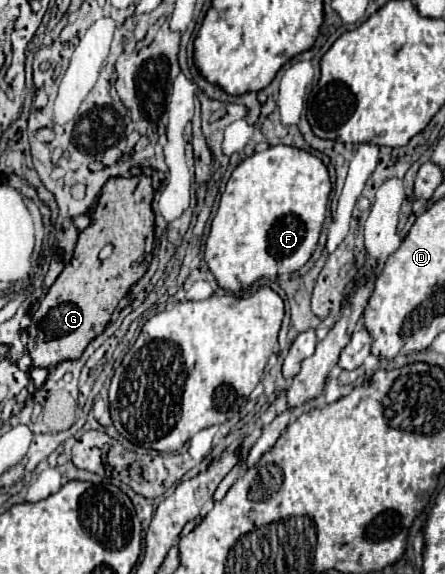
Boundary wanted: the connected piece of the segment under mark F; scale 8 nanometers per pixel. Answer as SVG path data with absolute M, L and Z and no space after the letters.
M280 144L246 158L234 170L226 184L218 212L212 220L210 236L206 240L204 260L214 274L218 286L230 292L242 292L250 290L262 278L274 280L280 274L292 274L300 270L316 250L318 236L326 218L330 190L332 184L326 166L316 156L304 150Z

